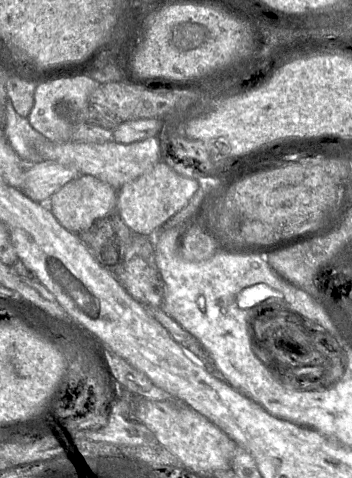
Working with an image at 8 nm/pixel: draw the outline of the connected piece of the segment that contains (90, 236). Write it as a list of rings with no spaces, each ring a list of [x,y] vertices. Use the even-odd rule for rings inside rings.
[[[116,213],[95,221],[87,230],[80,232],[79,236],[98,263],[118,278],[124,289],[134,300],[145,308],[162,308],[165,287],[156,265],[155,249],[148,236],[134,234]]]

